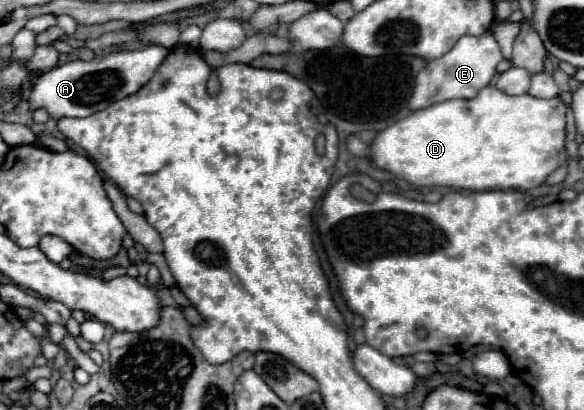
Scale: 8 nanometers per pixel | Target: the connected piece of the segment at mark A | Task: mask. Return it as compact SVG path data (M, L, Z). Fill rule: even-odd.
M143 46L139 50L123 50L111 52L93 60L69 60L59 68L47 70L35 84L29 98L31 110L45 108L51 118L59 120L63 116L69 118L85 118L95 112L105 110L109 104L123 100L135 94L141 86L145 86L159 64L165 60L167 48L163 46Z

